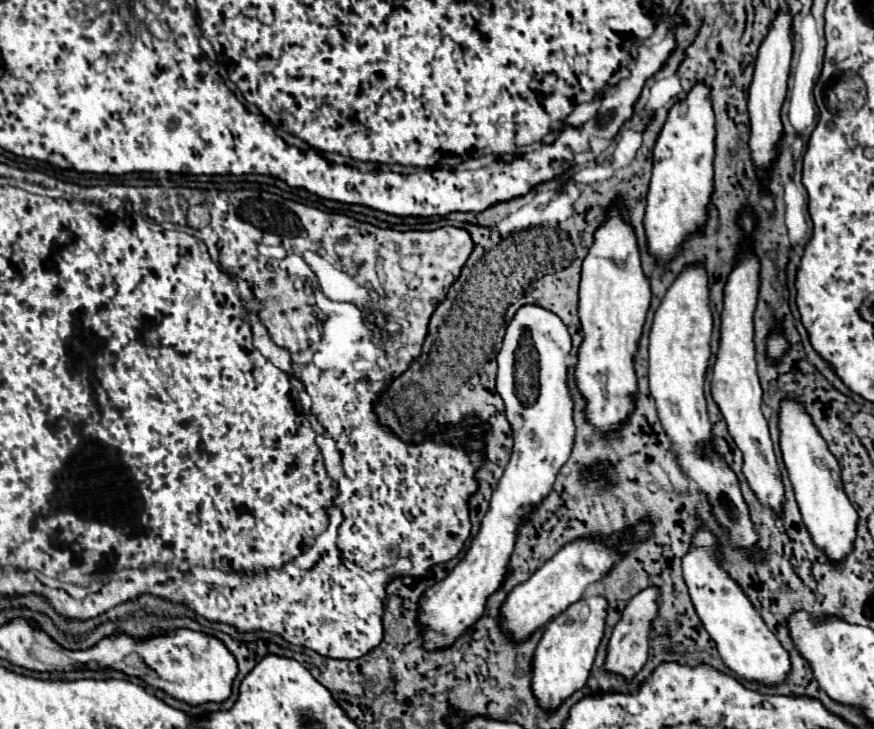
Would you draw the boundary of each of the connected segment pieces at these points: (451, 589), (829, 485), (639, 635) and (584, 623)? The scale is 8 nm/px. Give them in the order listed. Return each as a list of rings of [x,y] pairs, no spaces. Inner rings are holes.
[[[524,304],[512,318],[512,322],[506,328],[504,344],[498,352],[498,382],[496,390],[504,400],[506,406],[506,418],[512,426],[512,438],[514,448],[510,456],[510,464],[506,466],[504,476],[500,478],[498,488],[492,494],[490,510],[482,520],[480,532],[474,538],[466,558],[438,584],[430,586],[422,598],[420,598],[420,624],[424,628],[424,646],[426,648],[444,648],[454,642],[466,628],[470,628],[482,614],[486,598],[500,586],[506,574],[508,558],[512,554],[514,542],[516,542],[516,528],[520,526],[520,520],[524,514],[528,514],[548,492],[554,484],[554,478],[558,470],[566,464],[566,458],[570,458],[576,426],[574,426],[574,400],[568,388],[568,366],[566,358],[572,348],[572,338],[566,328],[566,324],[550,310],[538,306],[538,304]]]
[[[794,398],[780,400],[778,430],[780,430],[782,458],[788,468],[788,476],[794,486],[796,502],[800,506],[804,524],[806,524],[814,544],[822,552],[826,552],[830,560],[840,562],[852,550],[852,542],[856,538],[858,514],[842,490],[838,460],[828,450],[826,440],[816,430],[812,416],[806,412],[806,408],[800,400],[794,400]],[[816,458],[820,460],[820,464],[816,462]]]
[[[648,586],[642,592],[638,592],[626,604],[624,614],[622,614],[620,622],[616,624],[616,628],[612,632],[612,638],[608,642],[608,656],[606,656],[606,664],[604,664],[606,670],[616,672],[616,674],[620,674],[620,676],[630,680],[646,664],[648,648],[650,648],[648,646],[648,632],[650,632],[650,624],[654,622],[654,618],[658,614],[658,608],[660,608],[658,596],[660,596],[660,588],[658,586]]]
[[[590,596],[574,602],[562,614],[558,614],[558,618],[552,618],[546,624],[532,664],[532,690],[538,702],[542,702],[542,708],[554,710],[562,700],[566,700],[570,694],[574,694],[586,684],[596,656],[596,648],[604,636],[606,614],[608,600],[604,596]]]

